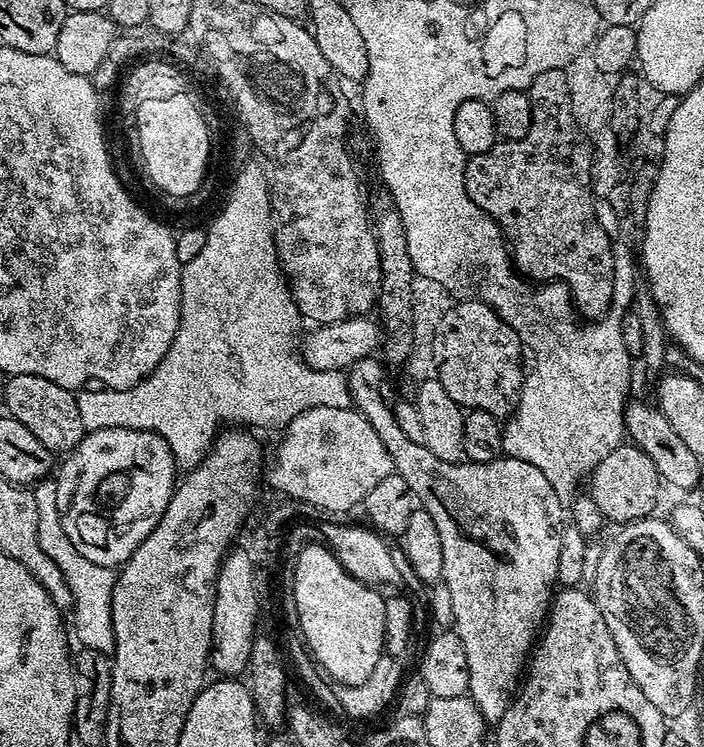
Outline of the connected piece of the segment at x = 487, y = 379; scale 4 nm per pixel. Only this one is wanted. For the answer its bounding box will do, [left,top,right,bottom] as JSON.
[434,298,526,418]

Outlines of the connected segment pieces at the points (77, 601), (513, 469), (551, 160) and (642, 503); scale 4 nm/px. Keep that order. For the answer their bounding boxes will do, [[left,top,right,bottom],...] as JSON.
[[34,479,117,653],[346,355,566,726],[464,69,616,321],[590,442,662,525]]

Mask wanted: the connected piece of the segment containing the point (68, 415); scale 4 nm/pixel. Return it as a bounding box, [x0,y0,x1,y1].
[4,374,86,454]

